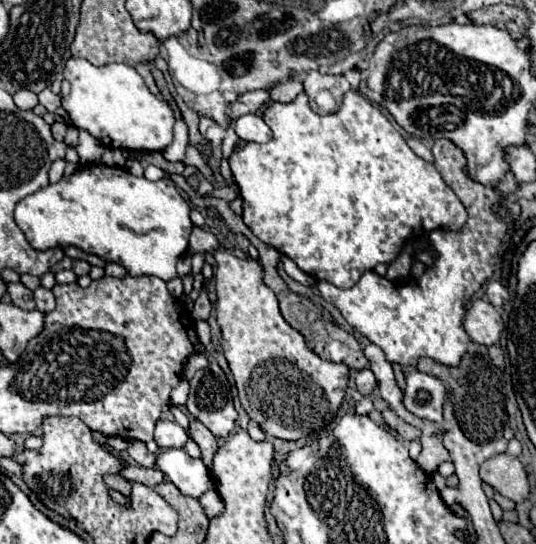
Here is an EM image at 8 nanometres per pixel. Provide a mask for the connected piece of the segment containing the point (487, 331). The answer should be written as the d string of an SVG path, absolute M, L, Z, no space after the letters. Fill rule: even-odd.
M477 299L465 313L463 327L475 343L481 345L495 345L501 337L503 321L497 309L487 299Z

